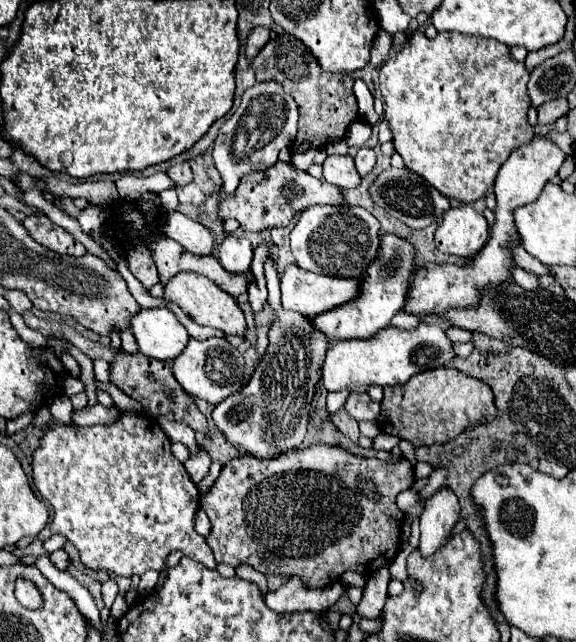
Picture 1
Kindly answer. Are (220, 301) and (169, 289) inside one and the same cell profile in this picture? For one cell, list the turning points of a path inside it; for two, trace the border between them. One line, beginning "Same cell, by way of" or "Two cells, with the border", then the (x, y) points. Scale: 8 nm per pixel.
Same cell, by way of (195, 297)

